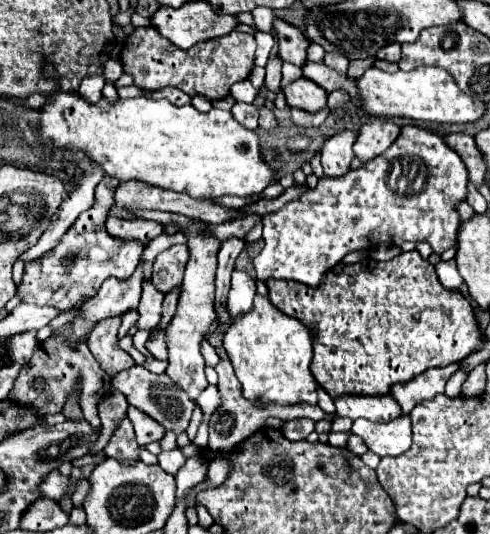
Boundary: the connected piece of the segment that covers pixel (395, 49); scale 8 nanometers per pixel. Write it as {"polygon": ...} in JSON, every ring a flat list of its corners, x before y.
{"polygon":[[391,43,391,45,383,47,377,53,377,59,385,59,385,61,391,61,391,63,397,63,401,59,401,45,399,43]]}

